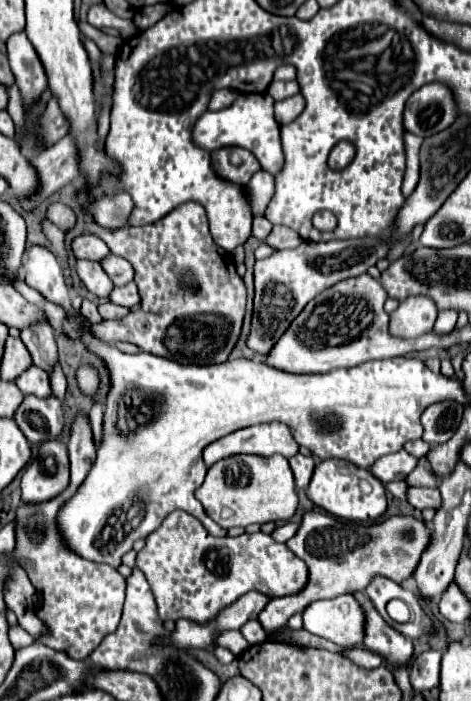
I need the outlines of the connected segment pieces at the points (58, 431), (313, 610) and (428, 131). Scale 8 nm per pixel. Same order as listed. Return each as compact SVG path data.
M25 396L13 420L23 430L25 438L31 444L57 440L63 434L63 426L65 426L63 408L55 396L45 398L45 400L35 398L35 396Z
M353 594L317 600L303 612L303 628L339 646L363 644L365 612Z
M427 84L411 94L403 114L407 132L429 138L455 122L455 98L443 84Z

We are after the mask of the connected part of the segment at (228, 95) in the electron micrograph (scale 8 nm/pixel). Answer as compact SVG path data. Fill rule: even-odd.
M229 88L217 90L217 92L213 92L213 96L211 96L209 110L223 110L223 108L227 108L227 106L231 106L231 104L235 102L237 96L239 96L237 90L229 90Z

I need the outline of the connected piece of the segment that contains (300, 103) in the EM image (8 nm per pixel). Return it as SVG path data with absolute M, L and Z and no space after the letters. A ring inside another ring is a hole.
M295 94L291 98L275 103L275 118L280 125L289 124L303 112L303 108L305 108L305 98L301 94Z

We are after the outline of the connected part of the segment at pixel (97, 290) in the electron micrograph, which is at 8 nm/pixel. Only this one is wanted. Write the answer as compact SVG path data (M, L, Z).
M77 260L77 274L89 292L97 294L99 298L109 298L109 290L113 290L113 282L109 282L109 274L101 270L99 262Z

